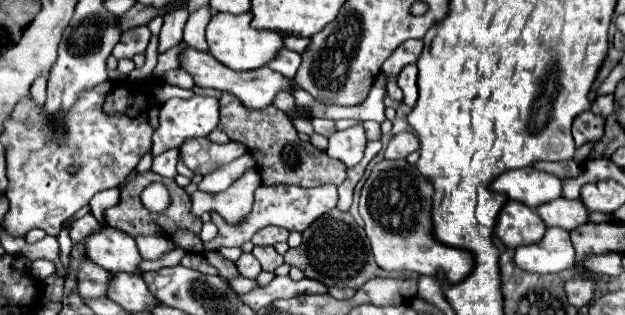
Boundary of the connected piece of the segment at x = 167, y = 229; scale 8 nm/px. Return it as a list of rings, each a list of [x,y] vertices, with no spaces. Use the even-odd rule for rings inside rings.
[[[145,172],[145,174],[141,174],[141,176],[139,176],[139,174],[131,176],[131,178],[121,186],[121,200],[119,200],[119,204],[113,206],[113,208],[109,208],[109,210],[105,212],[105,218],[107,218],[107,224],[109,224],[109,226],[127,232],[127,234],[133,236],[133,238],[145,236],[145,234],[155,234],[155,236],[173,238],[173,232],[179,230],[179,228],[185,228],[185,230],[189,230],[189,232],[193,232],[193,234],[199,234],[199,232],[201,232],[201,224],[203,224],[201,218],[193,216],[193,212],[191,212],[191,198],[189,198],[189,194],[187,194],[183,188],[179,188],[179,186],[175,184],[175,180],[171,180],[171,178],[161,178],[161,176],[157,176],[155,172]],[[151,182],[163,182],[163,184],[169,188],[169,192],[171,192],[173,202],[171,202],[171,206],[169,206],[163,214],[151,214],[151,212],[147,212],[147,210],[139,204],[139,190],[145,188],[147,184],[151,184]]]

